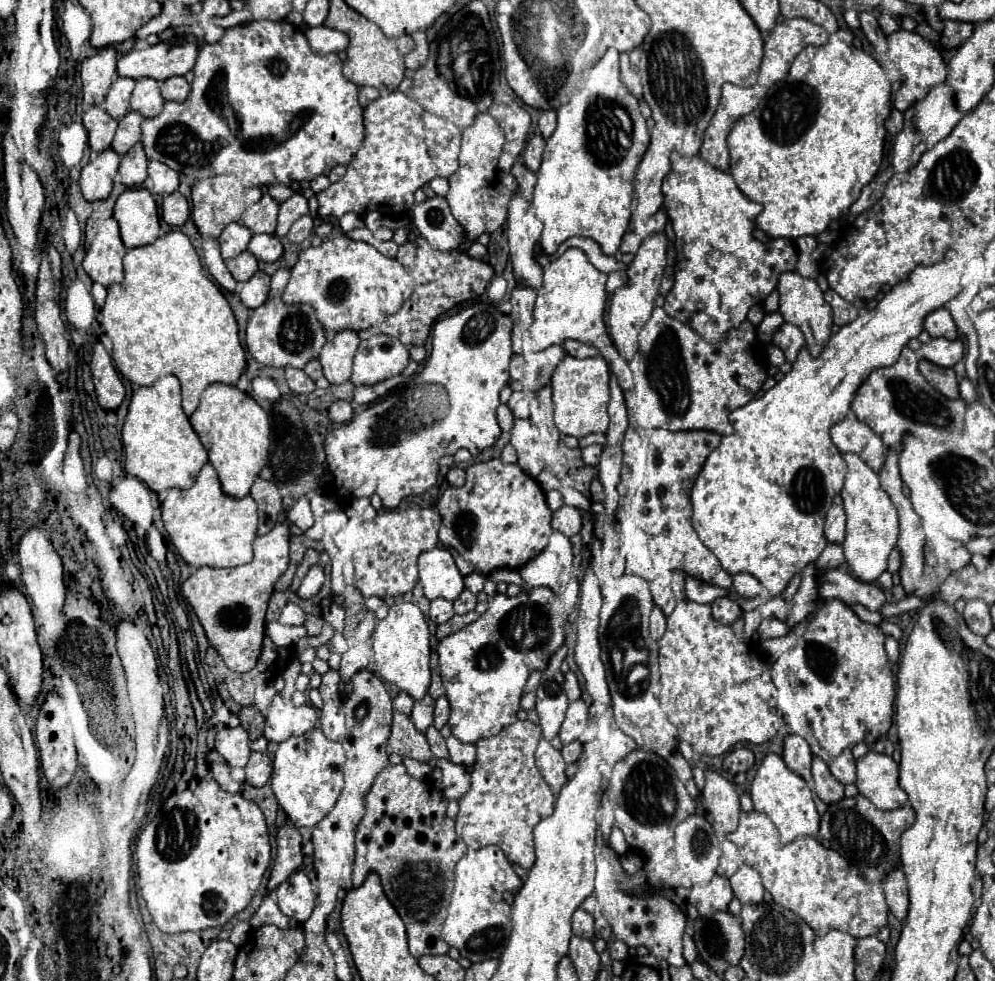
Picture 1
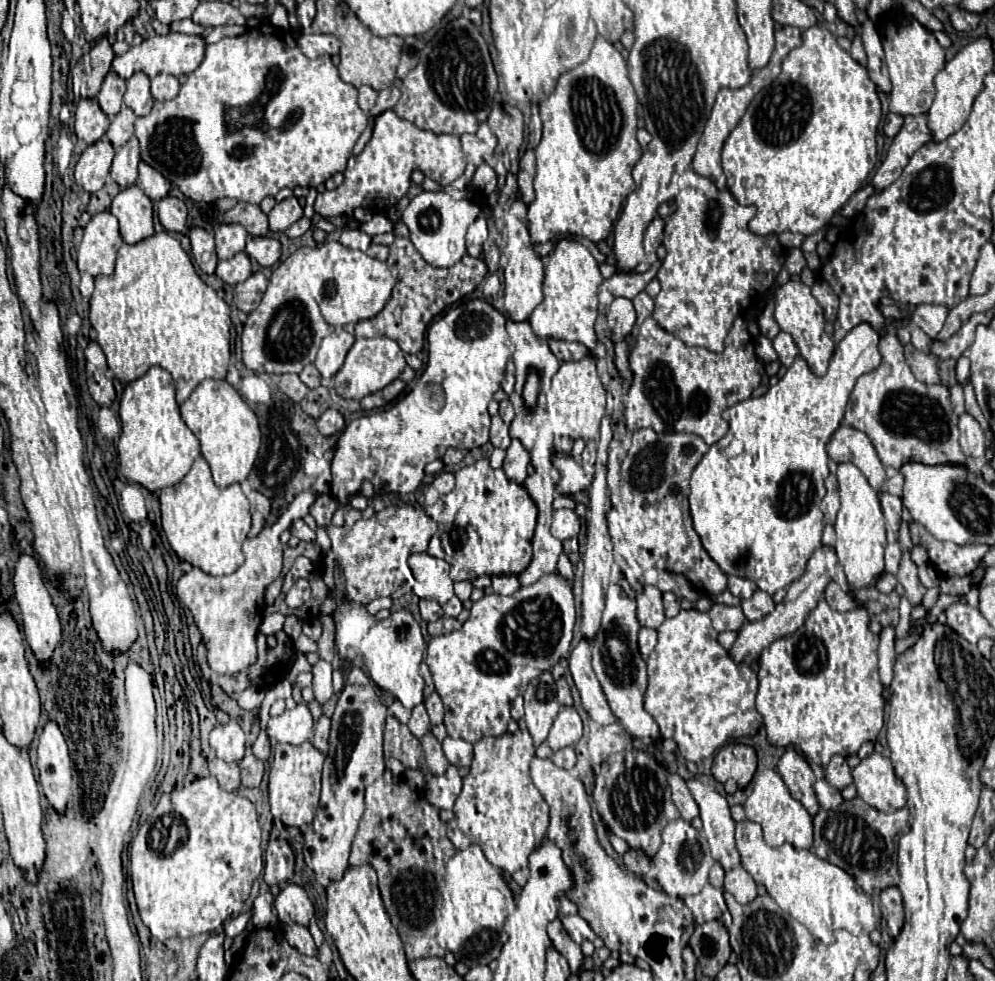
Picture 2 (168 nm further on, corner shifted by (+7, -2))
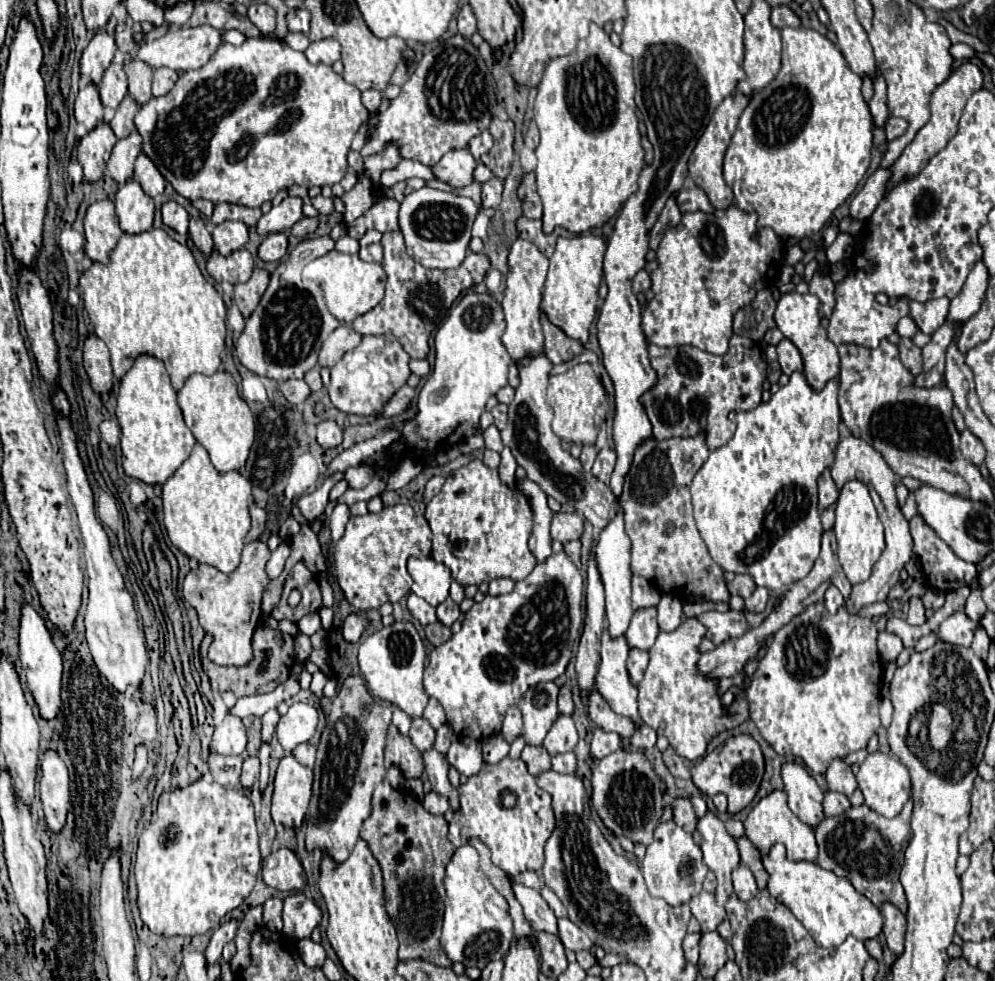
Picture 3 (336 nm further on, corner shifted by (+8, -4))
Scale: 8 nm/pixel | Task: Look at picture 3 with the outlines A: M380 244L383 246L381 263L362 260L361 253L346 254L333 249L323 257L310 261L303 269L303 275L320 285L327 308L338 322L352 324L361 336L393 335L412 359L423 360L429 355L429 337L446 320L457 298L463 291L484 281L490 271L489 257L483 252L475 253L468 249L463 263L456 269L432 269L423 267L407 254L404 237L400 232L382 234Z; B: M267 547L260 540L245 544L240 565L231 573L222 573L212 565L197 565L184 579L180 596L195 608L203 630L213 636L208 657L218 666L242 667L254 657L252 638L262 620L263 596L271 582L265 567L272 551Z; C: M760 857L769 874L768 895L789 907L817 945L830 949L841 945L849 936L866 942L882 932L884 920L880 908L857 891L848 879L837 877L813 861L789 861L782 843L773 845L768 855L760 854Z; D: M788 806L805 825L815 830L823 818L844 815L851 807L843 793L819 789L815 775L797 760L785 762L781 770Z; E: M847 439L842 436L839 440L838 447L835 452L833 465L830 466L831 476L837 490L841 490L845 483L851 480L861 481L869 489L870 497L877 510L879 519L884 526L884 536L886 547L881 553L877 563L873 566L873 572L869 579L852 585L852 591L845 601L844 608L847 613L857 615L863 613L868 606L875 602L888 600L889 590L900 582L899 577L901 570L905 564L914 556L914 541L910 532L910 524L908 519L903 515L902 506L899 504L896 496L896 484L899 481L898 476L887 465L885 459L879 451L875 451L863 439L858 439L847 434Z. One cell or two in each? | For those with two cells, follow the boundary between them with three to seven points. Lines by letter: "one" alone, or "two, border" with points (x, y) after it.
A: two, border (380, 264), (386, 275), (382, 299), (369, 310), (360, 314), (352, 323)
B: one
C: one
D: two, border (825, 789), (822, 798), (822, 808), (825, 816)
E: one

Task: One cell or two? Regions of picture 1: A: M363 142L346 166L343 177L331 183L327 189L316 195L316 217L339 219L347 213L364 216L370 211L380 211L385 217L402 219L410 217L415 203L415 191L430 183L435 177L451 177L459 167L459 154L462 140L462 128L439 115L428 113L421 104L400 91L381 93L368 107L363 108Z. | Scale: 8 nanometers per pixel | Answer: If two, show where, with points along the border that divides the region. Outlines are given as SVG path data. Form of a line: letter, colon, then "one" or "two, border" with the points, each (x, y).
A: one

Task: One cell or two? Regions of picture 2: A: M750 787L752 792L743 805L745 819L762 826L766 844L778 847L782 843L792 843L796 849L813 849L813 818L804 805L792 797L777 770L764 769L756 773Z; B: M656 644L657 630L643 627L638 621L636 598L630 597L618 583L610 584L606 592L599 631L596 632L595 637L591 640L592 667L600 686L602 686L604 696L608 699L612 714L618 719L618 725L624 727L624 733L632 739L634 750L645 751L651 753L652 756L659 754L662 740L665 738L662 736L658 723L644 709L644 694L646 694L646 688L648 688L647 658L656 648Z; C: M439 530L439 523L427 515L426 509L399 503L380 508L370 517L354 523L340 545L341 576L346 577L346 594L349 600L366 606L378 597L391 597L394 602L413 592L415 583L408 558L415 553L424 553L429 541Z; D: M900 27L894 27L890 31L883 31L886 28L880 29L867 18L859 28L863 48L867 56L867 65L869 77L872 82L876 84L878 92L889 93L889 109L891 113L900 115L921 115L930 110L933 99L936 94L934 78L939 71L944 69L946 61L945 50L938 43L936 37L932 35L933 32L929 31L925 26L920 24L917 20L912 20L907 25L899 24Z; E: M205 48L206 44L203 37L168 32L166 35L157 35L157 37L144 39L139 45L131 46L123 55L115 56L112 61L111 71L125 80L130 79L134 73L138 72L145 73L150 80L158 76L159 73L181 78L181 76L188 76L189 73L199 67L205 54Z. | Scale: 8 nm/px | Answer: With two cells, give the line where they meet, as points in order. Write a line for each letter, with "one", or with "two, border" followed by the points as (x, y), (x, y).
A: one
B: two, border (641, 626), (638, 631), (637, 645), (640, 652), (646, 658)
C: one
D: two, border (880, 31), (884, 62), (890, 81), (889, 92)
E: one

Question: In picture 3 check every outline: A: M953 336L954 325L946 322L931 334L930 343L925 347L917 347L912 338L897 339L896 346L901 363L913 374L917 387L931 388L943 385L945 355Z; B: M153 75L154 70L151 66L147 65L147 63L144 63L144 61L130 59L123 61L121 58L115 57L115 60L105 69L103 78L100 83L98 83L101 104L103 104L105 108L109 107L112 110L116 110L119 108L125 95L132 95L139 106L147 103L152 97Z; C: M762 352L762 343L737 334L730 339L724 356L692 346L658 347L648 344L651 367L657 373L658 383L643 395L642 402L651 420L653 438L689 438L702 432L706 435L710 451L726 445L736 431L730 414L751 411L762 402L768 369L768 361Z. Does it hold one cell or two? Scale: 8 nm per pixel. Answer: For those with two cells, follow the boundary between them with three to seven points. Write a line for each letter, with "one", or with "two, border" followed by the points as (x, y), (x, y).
A: two, border (922, 348), (921, 369), (914, 376)
B: two, border (124, 61), (123, 69), (127, 77), (128, 94)
C: one

